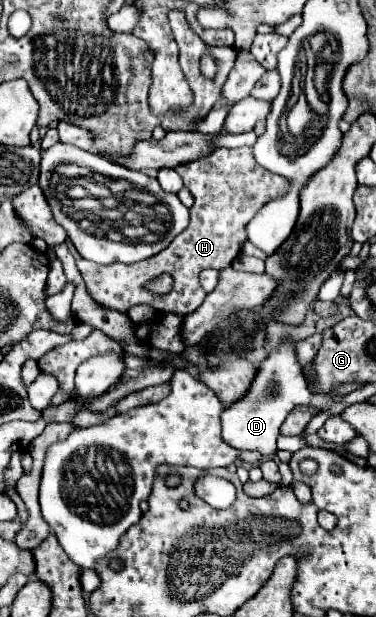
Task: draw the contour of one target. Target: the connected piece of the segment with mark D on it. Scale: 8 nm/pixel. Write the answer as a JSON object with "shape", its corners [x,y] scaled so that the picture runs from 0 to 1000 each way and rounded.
{"shape":[[[747,551],[737,564],[726,564],[684,593],[684,606],[657,639],[588,668],[588,710],[625,729],[678,729],[699,739],[726,739],[737,733],[731,716],[747,687],[758,684],[763,671],[801,655],[832,655],[832,639],[816,629],[816,616],[806,613],[785,558]]]}

